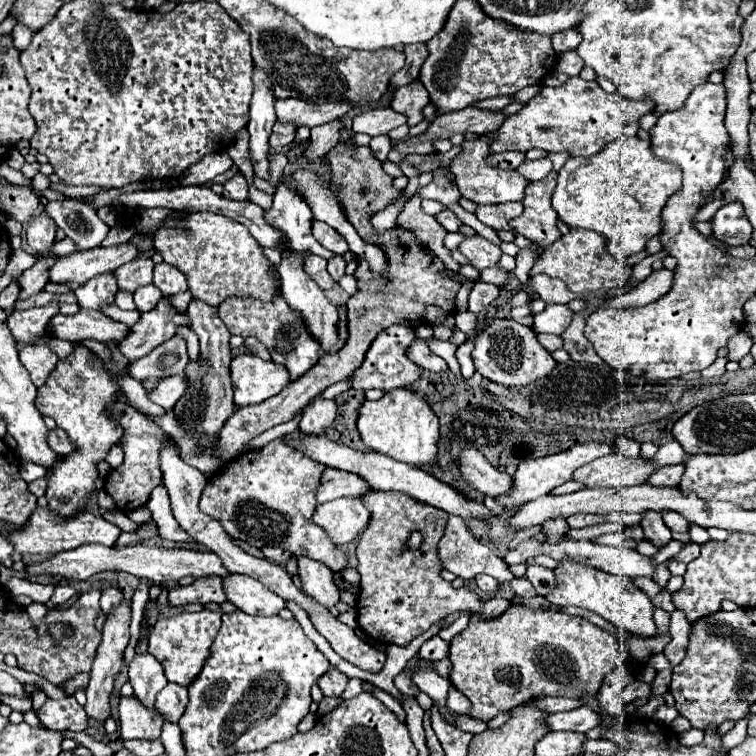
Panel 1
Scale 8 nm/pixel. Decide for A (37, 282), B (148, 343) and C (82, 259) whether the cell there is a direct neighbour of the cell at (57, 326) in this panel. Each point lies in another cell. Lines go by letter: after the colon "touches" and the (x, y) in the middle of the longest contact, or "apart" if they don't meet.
A: apart
B: touches (124, 337)
C: apart

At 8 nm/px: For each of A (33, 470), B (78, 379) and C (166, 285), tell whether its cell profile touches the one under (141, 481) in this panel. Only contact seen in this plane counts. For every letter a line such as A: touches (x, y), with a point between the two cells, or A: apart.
A: apart
B: touches (116, 419)
C: apart

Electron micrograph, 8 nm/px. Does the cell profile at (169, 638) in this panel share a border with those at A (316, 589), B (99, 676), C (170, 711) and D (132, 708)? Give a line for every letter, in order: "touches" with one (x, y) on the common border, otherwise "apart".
A: apart
B: apart
C: touches (178, 684)
D: apart

